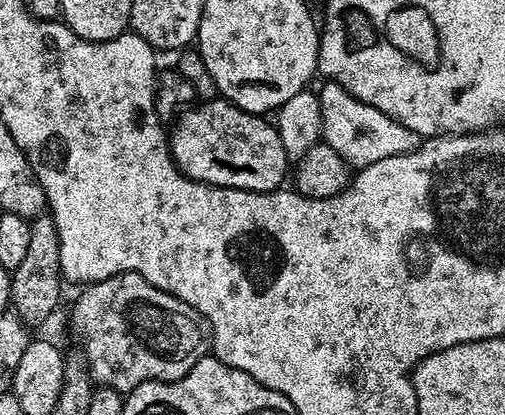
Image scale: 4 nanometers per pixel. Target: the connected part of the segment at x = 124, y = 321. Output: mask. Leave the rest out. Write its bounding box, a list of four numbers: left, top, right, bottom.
[72,272,206,394]

